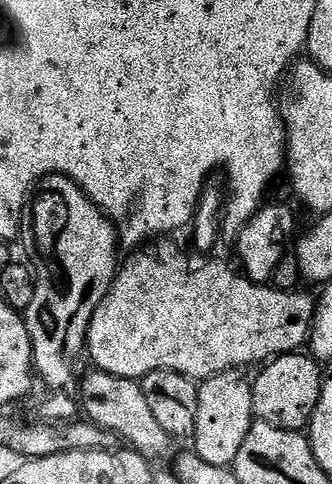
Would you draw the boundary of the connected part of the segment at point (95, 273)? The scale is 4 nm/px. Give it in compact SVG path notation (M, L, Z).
M55 173L36 182L36 187L26 206L26 216L22 222L22 237L23 240L28 240L28 249L36 256L34 300L30 302L30 307L22 316L24 325L28 328L28 334L32 336L32 360L35 372L39 380L41 377L56 392L45 403L43 416L63 423L77 416L77 402L75 405L64 392L72 384L72 388L77 384L76 364L79 363L80 356L83 358L86 353L90 319L102 303L102 299L111 291L118 272L118 260L116 261L118 229L112 218L98 208L79 189L75 181Z

